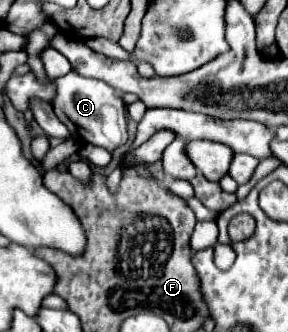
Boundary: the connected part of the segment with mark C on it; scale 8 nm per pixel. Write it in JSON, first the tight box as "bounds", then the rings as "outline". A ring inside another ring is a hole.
{"bounds":[54,72,128,152],"outline":[[[70,72],[64,78],[54,80],[58,86],[58,94],[54,98],[54,112],[58,114],[60,122],[66,124],[70,134],[80,144],[96,144],[110,152],[114,152],[118,146],[122,146],[128,138],[126,132],[126,104],[118,96],[118,92],[104,84],[102,80],[90,80],[76,72]]]}

